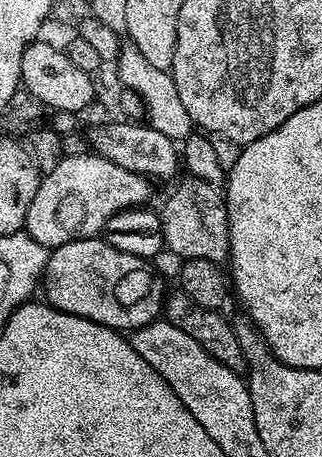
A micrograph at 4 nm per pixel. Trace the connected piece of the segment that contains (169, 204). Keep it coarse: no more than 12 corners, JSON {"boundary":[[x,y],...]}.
{"boundary":[[183,182],[160,209],[162,240],[178,260],[225,263],[223,191]]}

